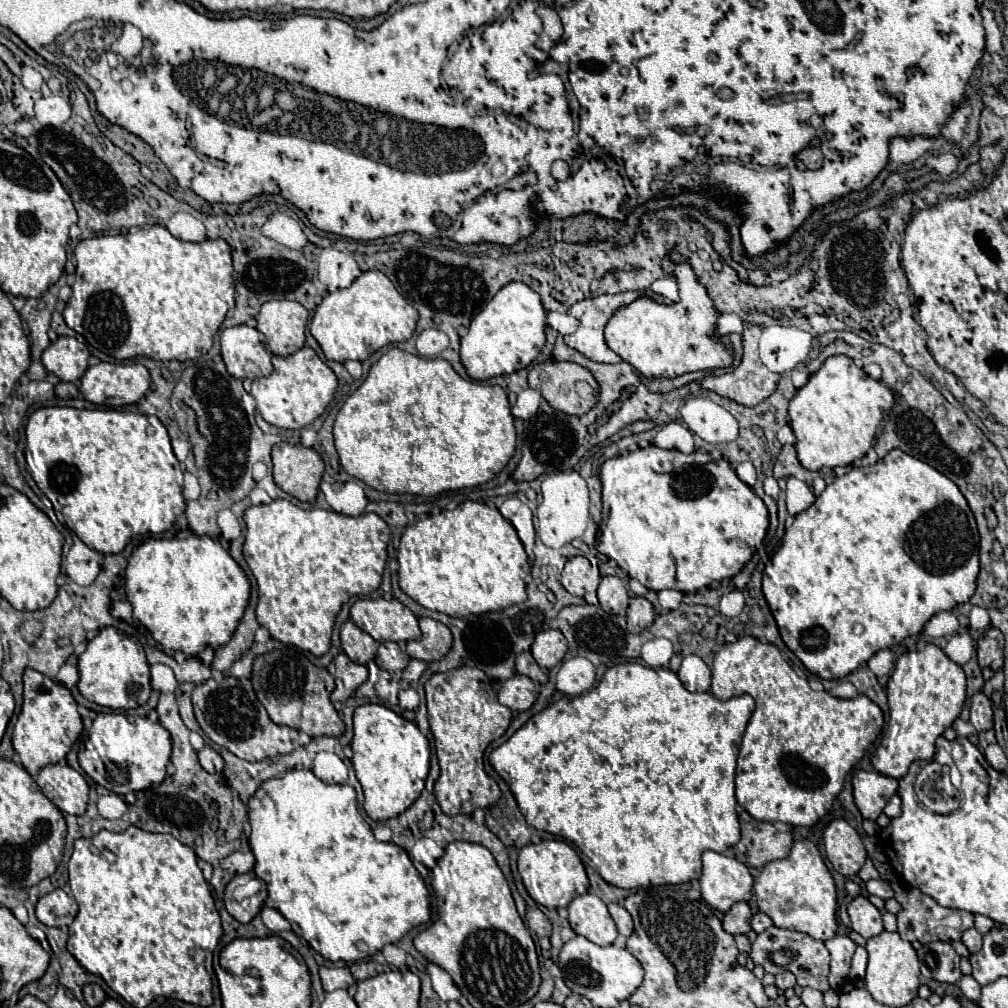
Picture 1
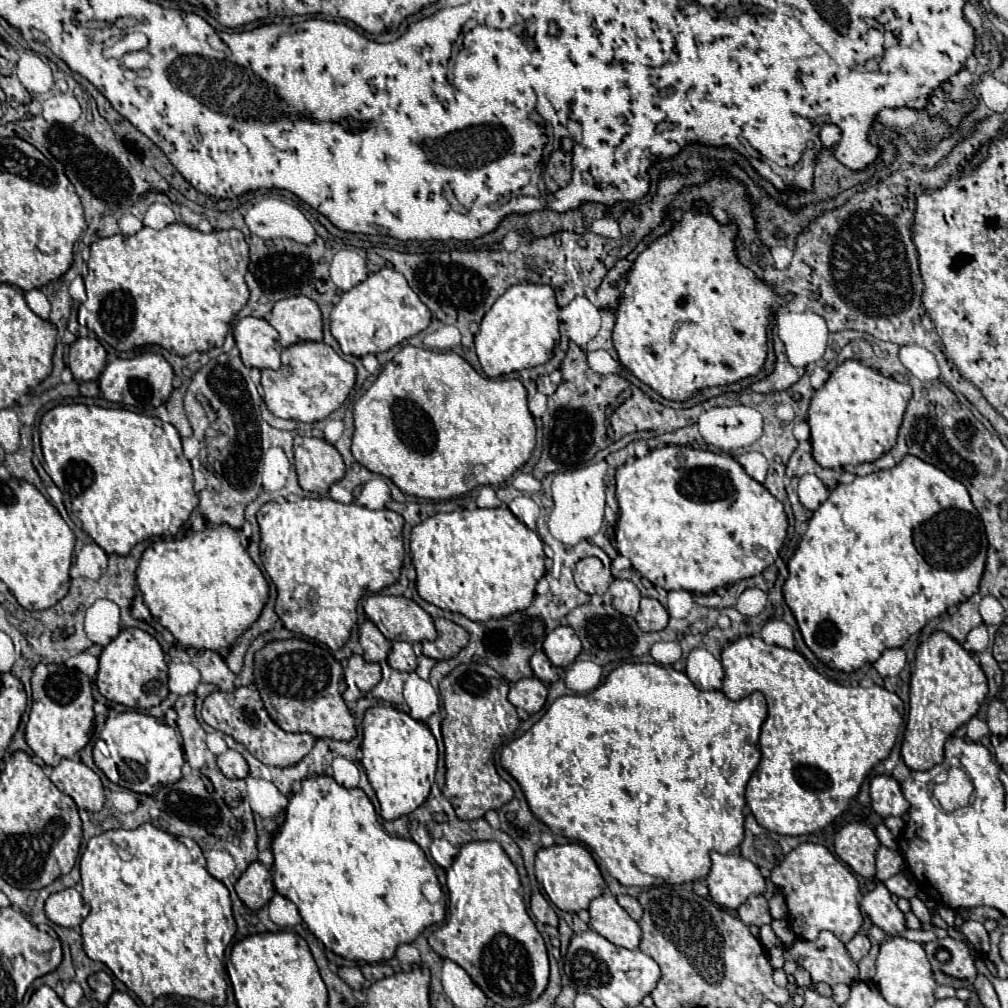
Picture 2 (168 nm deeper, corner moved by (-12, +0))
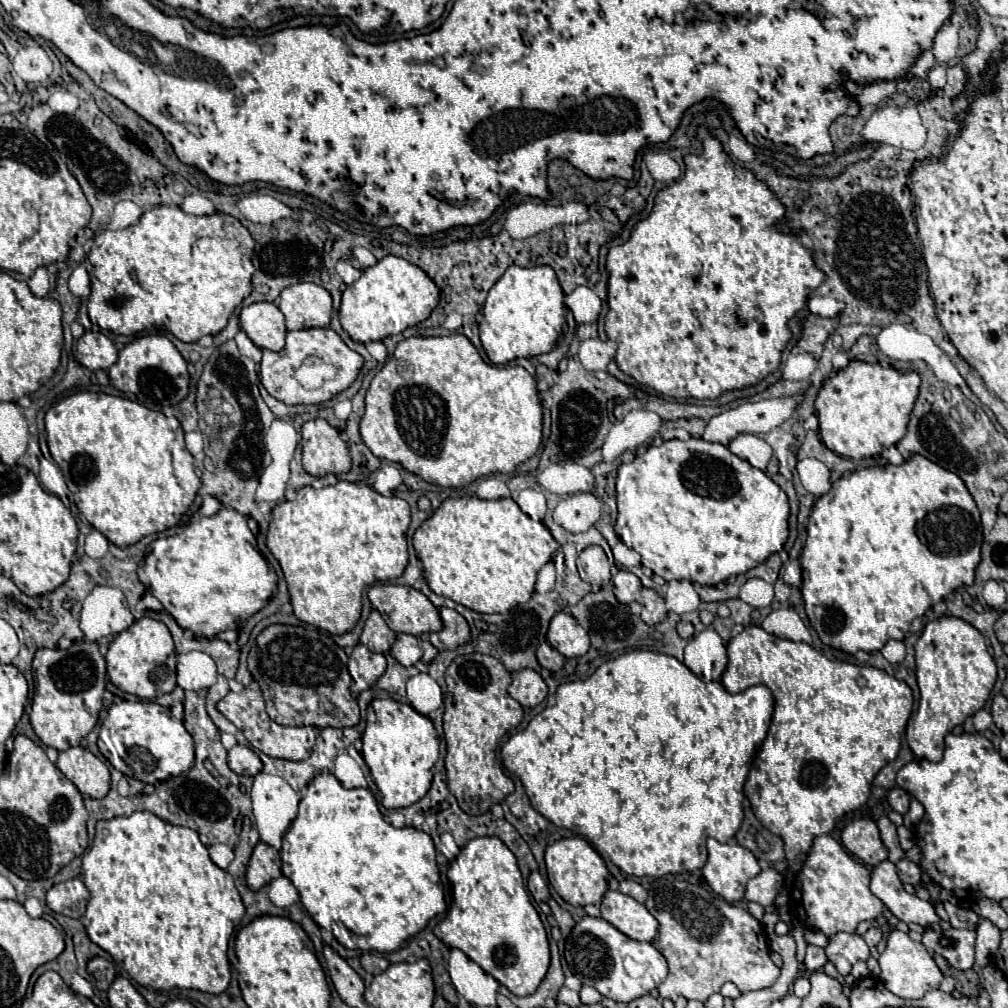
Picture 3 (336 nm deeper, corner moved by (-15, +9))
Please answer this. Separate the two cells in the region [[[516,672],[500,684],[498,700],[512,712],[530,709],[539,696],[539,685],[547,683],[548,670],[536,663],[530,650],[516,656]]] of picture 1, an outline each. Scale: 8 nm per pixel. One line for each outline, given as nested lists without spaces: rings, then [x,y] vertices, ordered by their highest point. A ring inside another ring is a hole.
[[[530,650],[524,651],[516,656],[516,673],[529,677],[535,684],[542,685],[547,683],[548,670],[543,670],[538,663],[536,663]]]
[[[515,672],[510,679],[502,682],[498,690],[498,700],[512,712],[523,712],[530,709],[539,696],[539,685]]]

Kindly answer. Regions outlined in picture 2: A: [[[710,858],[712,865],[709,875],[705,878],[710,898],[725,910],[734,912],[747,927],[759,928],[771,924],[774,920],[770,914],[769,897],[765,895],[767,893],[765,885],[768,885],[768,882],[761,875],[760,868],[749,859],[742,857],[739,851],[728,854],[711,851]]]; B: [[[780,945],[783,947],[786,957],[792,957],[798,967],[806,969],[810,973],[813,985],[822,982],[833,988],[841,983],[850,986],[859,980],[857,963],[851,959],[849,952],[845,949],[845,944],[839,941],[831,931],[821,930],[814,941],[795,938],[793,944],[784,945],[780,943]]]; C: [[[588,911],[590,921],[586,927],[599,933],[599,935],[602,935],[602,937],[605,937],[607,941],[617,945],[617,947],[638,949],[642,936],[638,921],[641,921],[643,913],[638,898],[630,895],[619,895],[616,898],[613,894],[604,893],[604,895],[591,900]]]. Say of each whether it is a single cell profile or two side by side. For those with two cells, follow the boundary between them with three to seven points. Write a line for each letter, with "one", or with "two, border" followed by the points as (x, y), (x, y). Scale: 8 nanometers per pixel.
A: two, border (764, 894), (752, 894), (733, 911)
B: one
C: two, border (617, 898), (618, 904), (637, 922)

